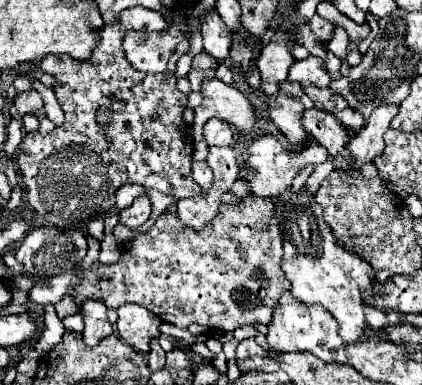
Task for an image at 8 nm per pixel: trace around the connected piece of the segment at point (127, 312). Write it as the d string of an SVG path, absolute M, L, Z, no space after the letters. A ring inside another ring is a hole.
M126 304L118 308L118 334L134 350L150 352L150 340L160 336L162 320L138 304Z

